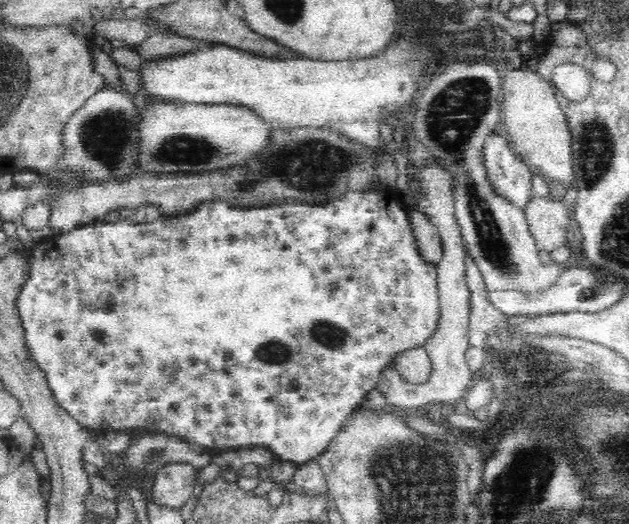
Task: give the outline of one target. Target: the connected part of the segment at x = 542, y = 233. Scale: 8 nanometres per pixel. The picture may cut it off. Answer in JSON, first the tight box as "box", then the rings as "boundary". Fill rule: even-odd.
{"box":[524,196,571,252],"boundary":[[[531,196],[524,206],[525,221],[538,252],[551,252],[561,246],[567,246],[571,209],[567,203],[546,197]]]}

